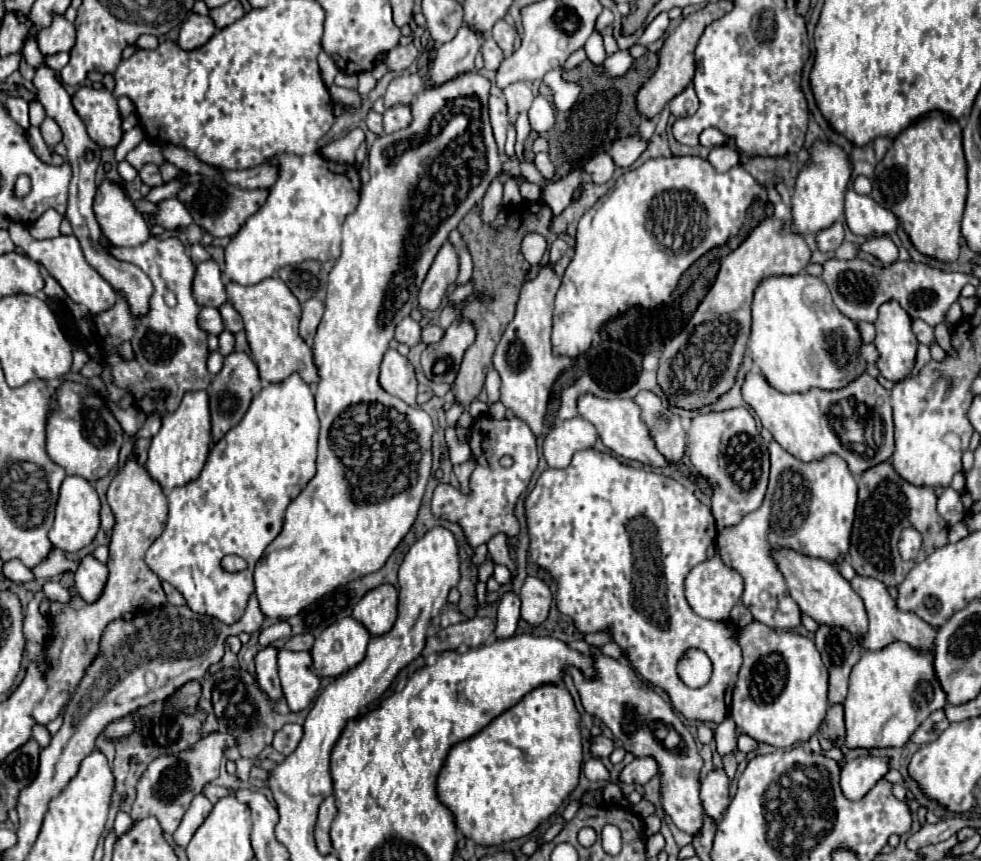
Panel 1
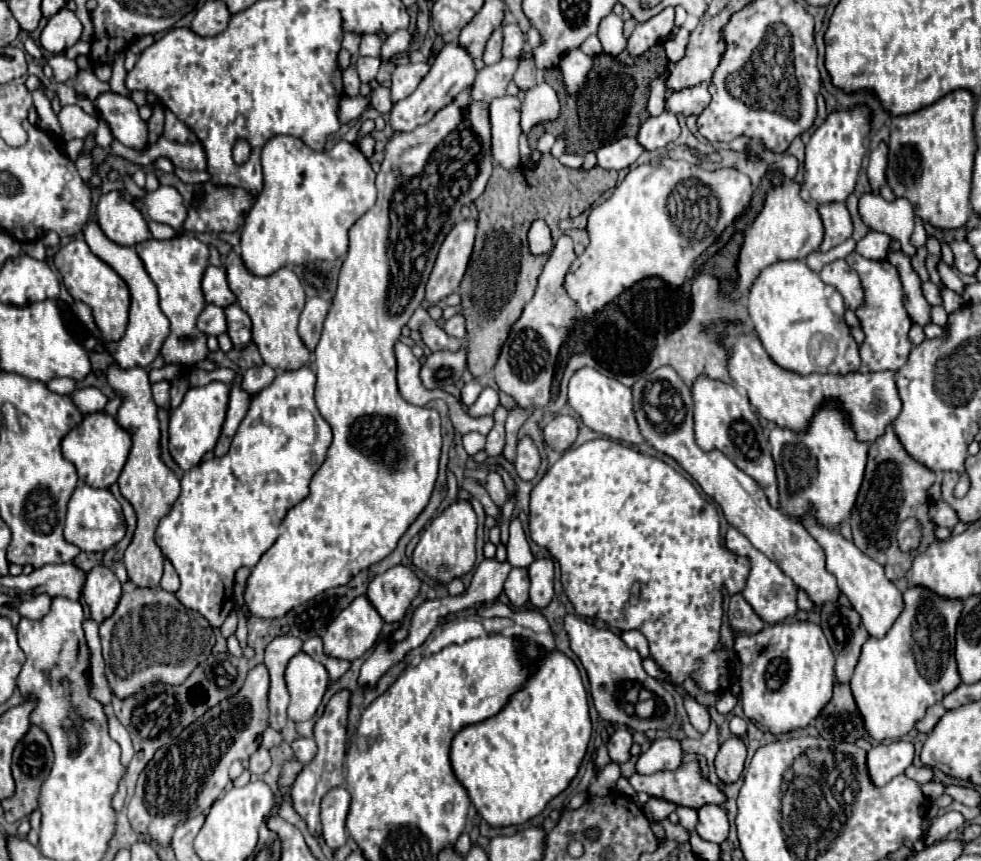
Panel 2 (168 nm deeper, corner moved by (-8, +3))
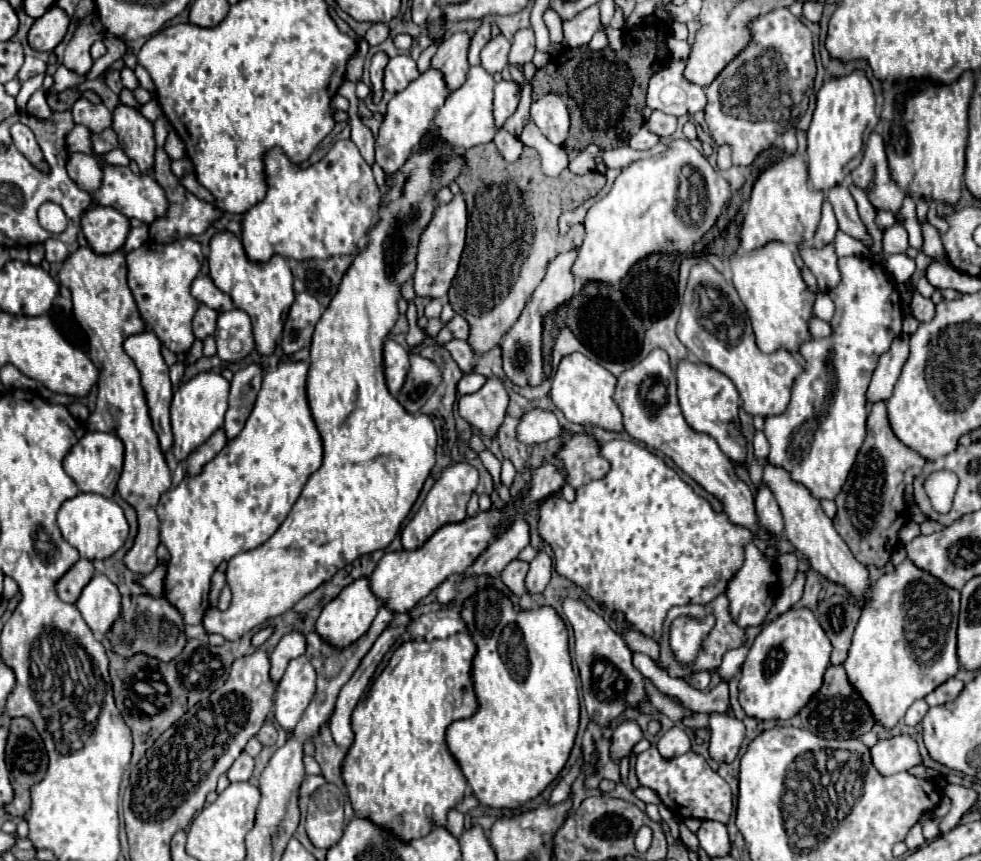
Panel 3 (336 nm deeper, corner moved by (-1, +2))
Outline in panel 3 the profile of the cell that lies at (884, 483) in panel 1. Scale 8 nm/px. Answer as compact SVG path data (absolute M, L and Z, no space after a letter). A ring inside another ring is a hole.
M876 402L868 414L868 434L858 452L854 468L836 496L836 516L834 526L838 534L846 540L858 562L866 566L876 566L884 570L892 562L894 550L900 546L898 532L908 522L908 510L904 502L904 488L914 482L914 476L922 472L926 460L914 450L900 444L894 436L888 418L886 404Z

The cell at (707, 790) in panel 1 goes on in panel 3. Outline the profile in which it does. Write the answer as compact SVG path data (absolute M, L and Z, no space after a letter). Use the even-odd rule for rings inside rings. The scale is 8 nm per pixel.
M710 714L710 758L730 764L744 740L744 724L732 714Z

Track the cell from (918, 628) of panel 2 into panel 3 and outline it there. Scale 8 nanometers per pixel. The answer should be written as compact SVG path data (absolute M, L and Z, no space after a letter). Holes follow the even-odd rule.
M904 560L892 572L882 574L872 586L870 602L862 610L862 616L856 624L844 668L850 684L854 684L854 690L862 696L862 700L866 700L870 712L874 712L874 720L880 722L884 730L892 730L904 718L908 706L920 698L926 698L930 692L934 692L934 688L954 678L960 670L956 658L958 608L960 592L942 584L928 572L918 570L910 560Z

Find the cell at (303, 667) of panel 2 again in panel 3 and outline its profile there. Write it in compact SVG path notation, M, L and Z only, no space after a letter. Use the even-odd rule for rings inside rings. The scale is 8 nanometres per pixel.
M306 656L290 660L274 698L274 716L276 722L292 732L298 724L300 716L310 704L310 696L314 694L316 686L316 672Z

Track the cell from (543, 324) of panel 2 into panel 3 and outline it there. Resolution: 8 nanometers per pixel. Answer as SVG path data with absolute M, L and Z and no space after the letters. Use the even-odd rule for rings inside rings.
M576 250L570 252L562 252L558 254L546 270L544 280L540 282L540 286L534 290L532 298L526 302L526 308L522 310L520 318L514 322L514 326L506 332L506 336L500 342L500 350L502 350L502 368L506 378L514 384L514 386L540 386L542 384L542 330L544 330L544 318L546 314L550 314L552 310L560 308L562 304L566 304L574 292L576 292L576 284L572 280L570 274L570 266L576 260Z

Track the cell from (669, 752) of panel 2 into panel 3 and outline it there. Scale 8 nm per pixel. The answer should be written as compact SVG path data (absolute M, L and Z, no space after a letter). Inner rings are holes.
M676 726L676 728L670 728L666 734L662 734L656 748L664 760L672 760L674 756L682 756L690 750L690 738L682 728Z

